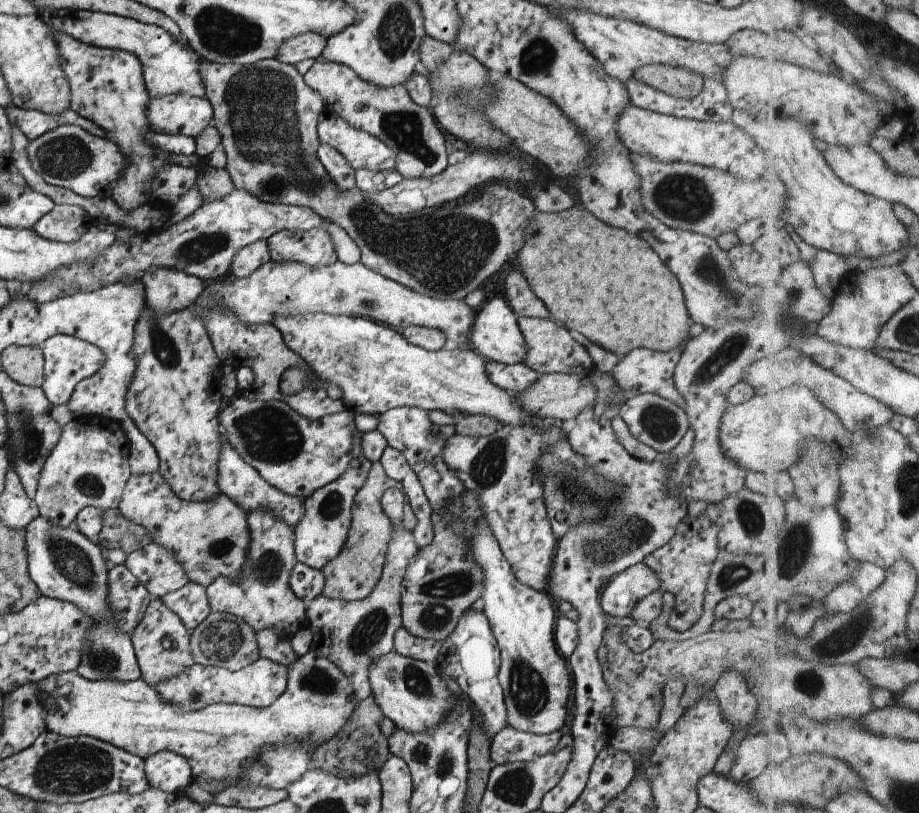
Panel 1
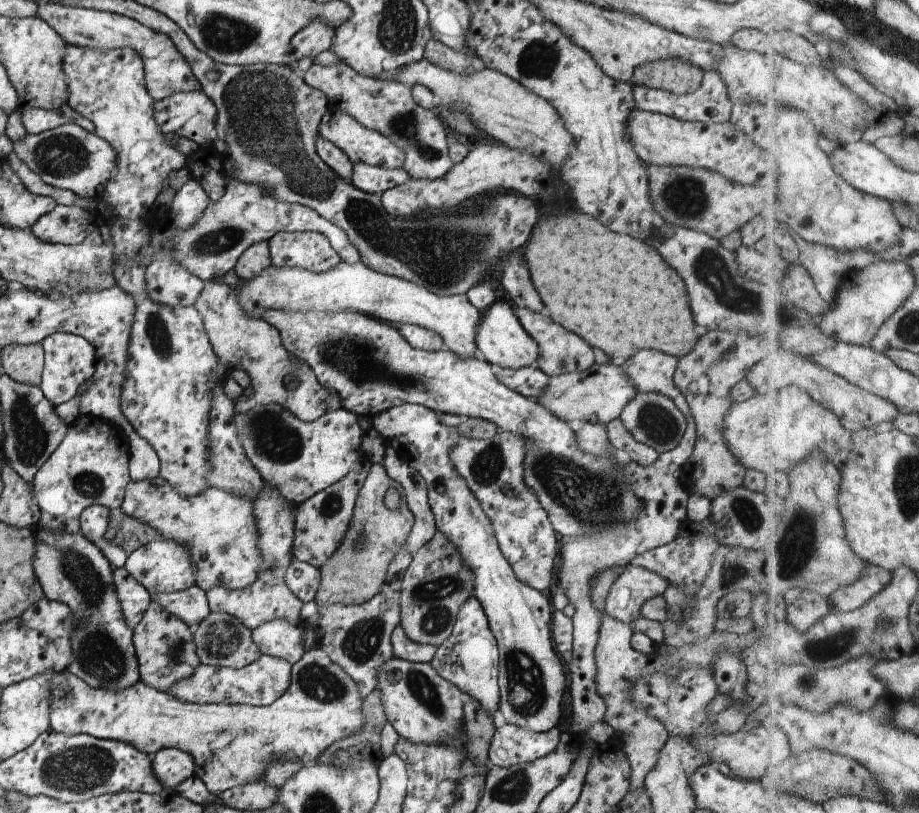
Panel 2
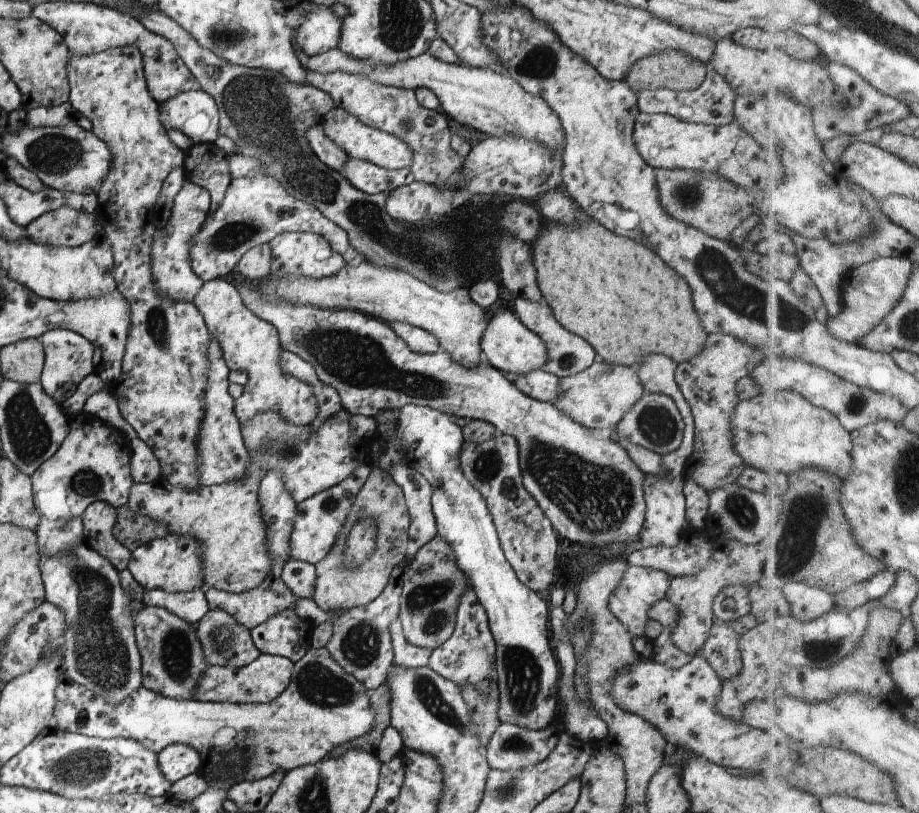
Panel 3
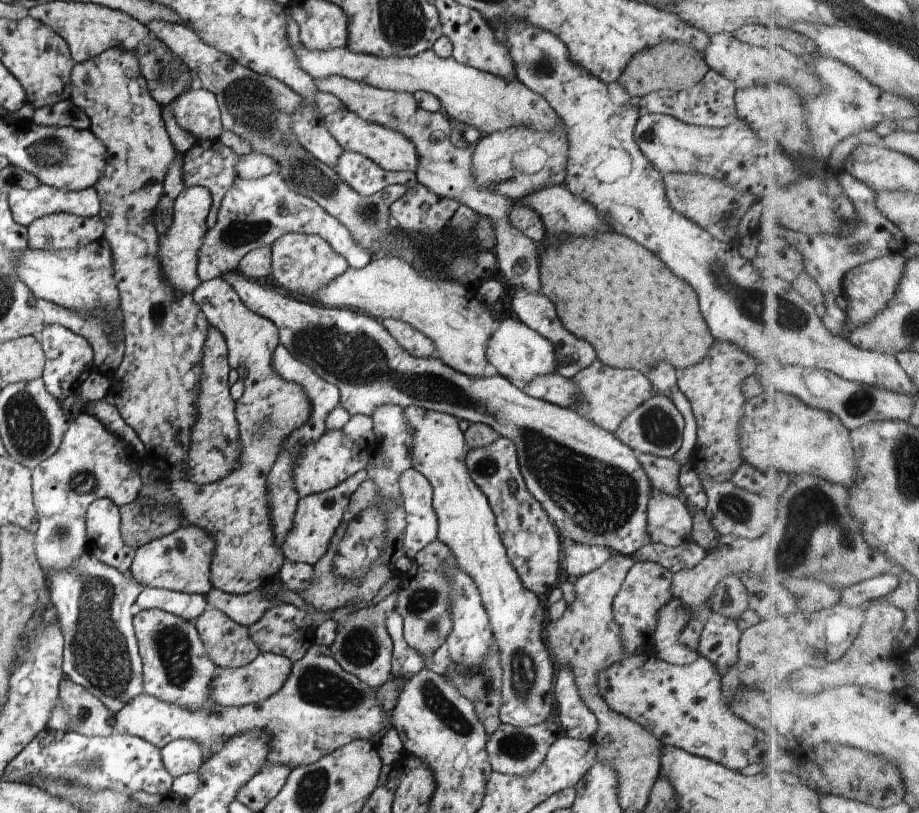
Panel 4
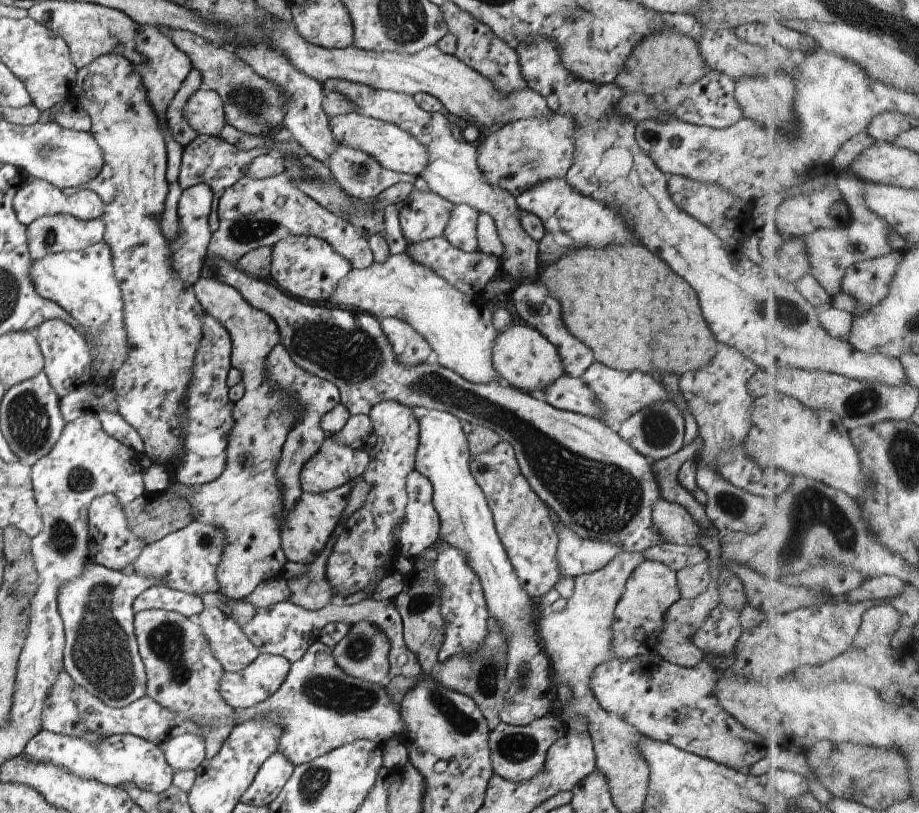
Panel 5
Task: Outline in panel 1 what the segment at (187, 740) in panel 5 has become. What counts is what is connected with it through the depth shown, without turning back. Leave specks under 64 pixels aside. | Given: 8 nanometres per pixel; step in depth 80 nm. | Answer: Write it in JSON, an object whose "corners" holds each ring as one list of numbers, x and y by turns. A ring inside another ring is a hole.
{"corners":[[169,751,145,757,143,772,149,787,169,794,183,792,194,781,187,760]]}

